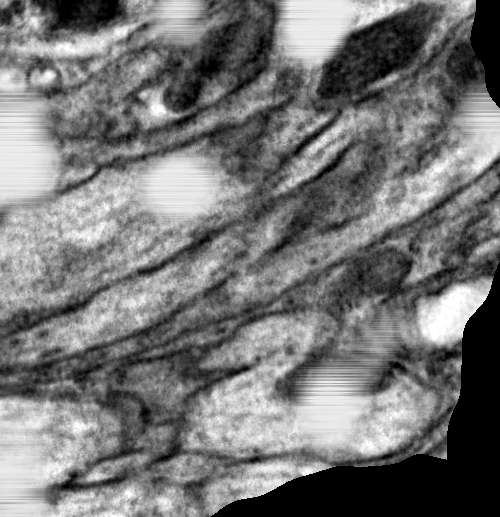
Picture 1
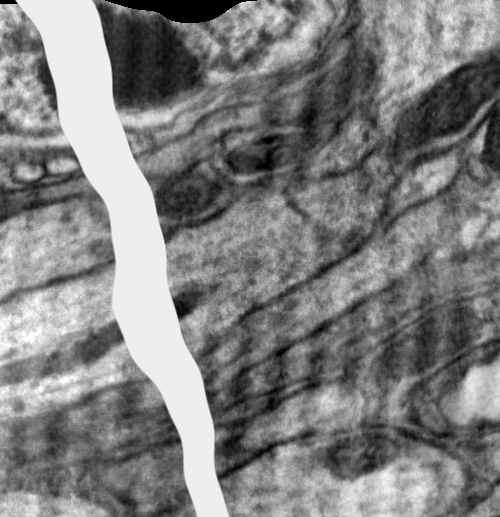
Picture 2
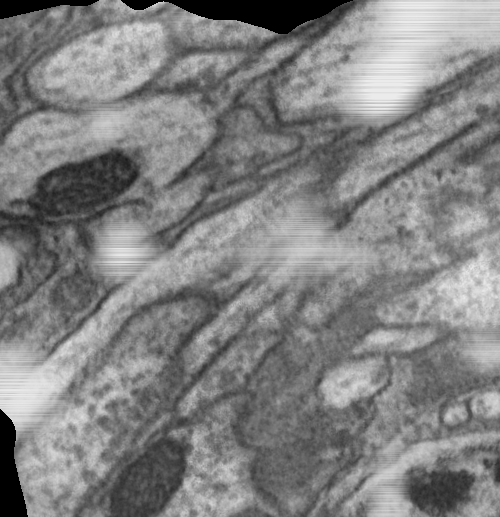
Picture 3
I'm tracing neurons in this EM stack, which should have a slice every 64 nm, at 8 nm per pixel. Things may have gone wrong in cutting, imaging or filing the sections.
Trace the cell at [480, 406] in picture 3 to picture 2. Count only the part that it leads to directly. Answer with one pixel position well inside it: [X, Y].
[24, 171]

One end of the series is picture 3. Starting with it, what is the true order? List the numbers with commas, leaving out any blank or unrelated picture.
3, 1, 2

